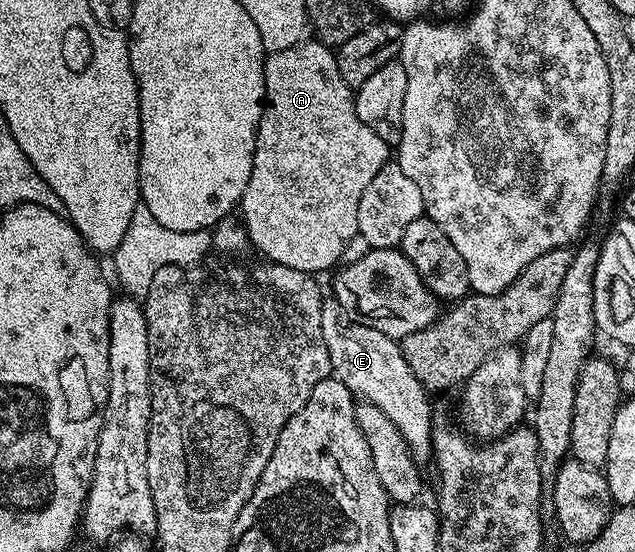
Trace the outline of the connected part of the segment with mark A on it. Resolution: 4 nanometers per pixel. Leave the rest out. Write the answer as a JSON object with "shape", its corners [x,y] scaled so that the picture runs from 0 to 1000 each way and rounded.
{"shape":[[[499,71],[476,74],[447,92],[424,98],[419,105],[416,143],[419,145],[419,181],[403,245],[397,317],[391,324],[391,339],[384,339],[384,353],[378,366],[378,388],[381,386],[378,400],[387,417],[392,442],[402,444],[419,464],[414,467],[420,475],[460,484],[466,491],[479,491],[490,498],[502,498],[501,495],[510,493],[512,487],[521,486],[520,489],[524,489],[537,475],[539,457],[548,444],[548,437],[564,422],[562,382],[565,380],[569,355],[573,353],[580,335],[586,332],[586,324],[592,322],[594,312],[616,290],[617,270],[616,264],[605,259],[605,252],[598,252],[598,245],[592,245],[592,237],[586,237],[586,230],[580,230],[580,223],[573,223],[567,216],[567,208],[561,208],[559,163],[548,150],[542,150],[542,143],[535,136],[528,91],[509,82],[506,74]]]}

